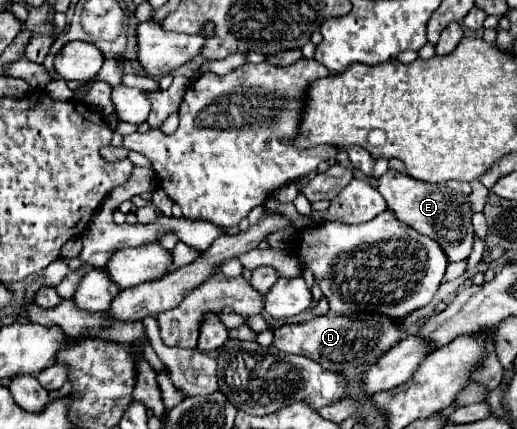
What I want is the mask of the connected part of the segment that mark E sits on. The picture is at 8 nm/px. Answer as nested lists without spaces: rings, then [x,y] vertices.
[[[390,169],[388,173],[384,173],[380,177],[378,191],[386,199],[390,211],[394,211],[400,221],[404,221],[406,225],[414,227],[416,231],[420,231],[428,237],[434,237],[434,241],[438,241],[442,245],[442,249],[450,261],[460,261],[470,255],[472,237],[474,237],[472,209],[470,209],[468,197],[464,197],[460,191],[452,191],[446,185],[424,183],[414,177],[402,175],[394,169]]]

